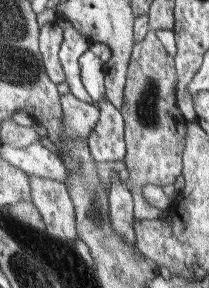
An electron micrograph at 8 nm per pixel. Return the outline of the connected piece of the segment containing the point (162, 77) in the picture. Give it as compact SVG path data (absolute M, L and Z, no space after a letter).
M153 32L133 43L120 111L125 124L127 151L124 160L133 197L133 212L138 220L159 219L162 214L158 207L151 206L146 198L142 198L142 187L174 185L183 169L183 150L190 117L179 108L181 97L175 95L176 82L175 58Z

